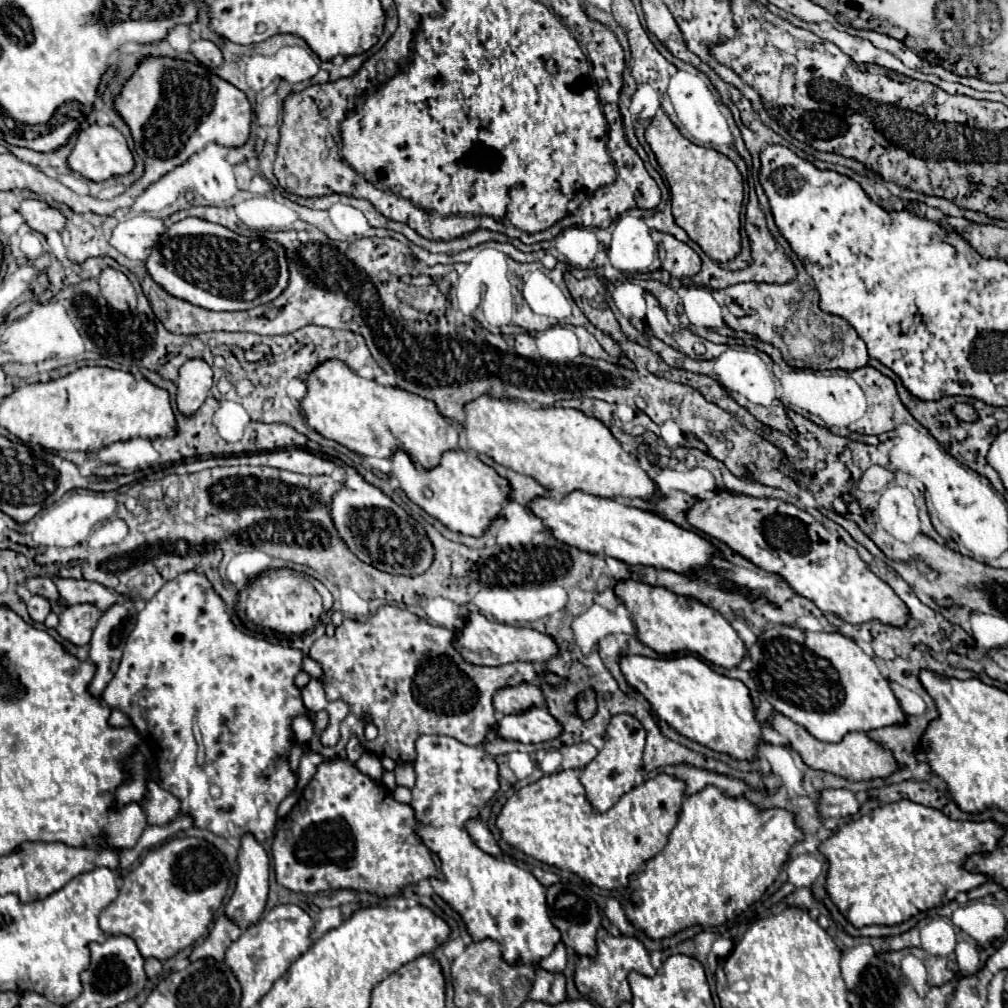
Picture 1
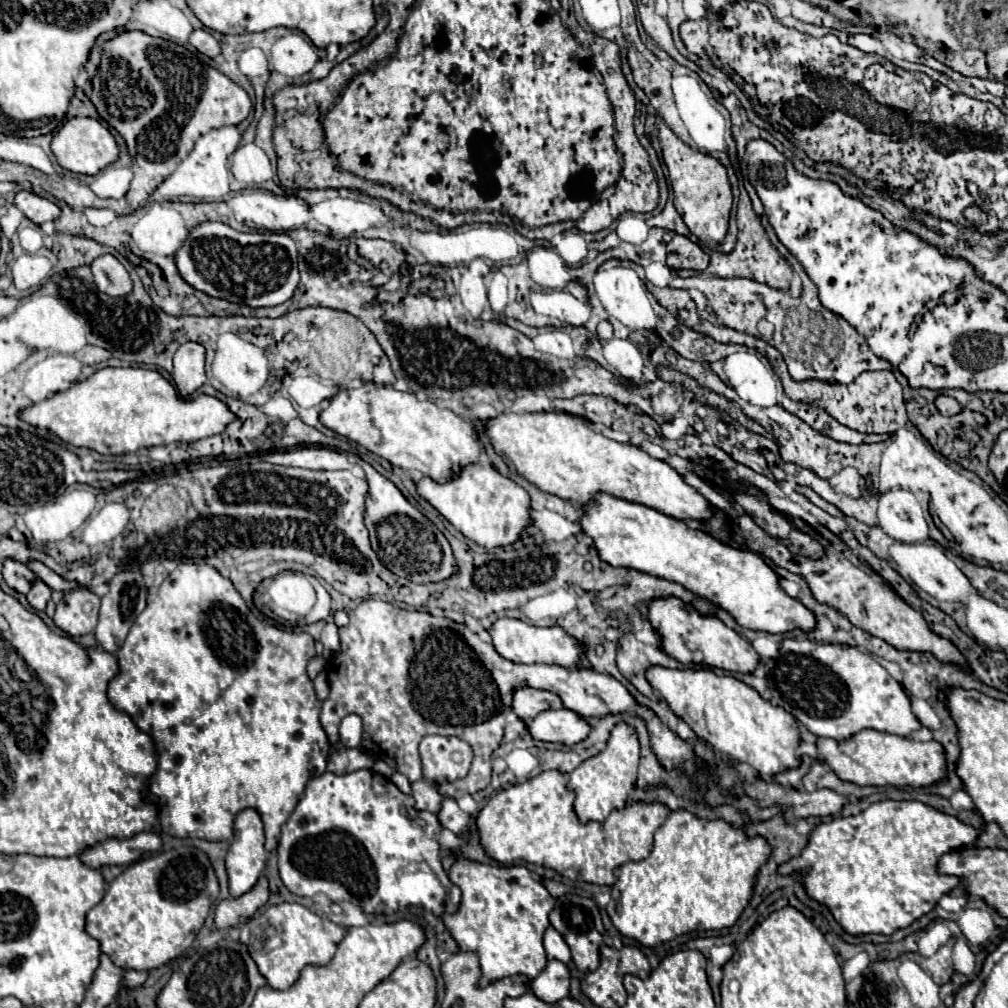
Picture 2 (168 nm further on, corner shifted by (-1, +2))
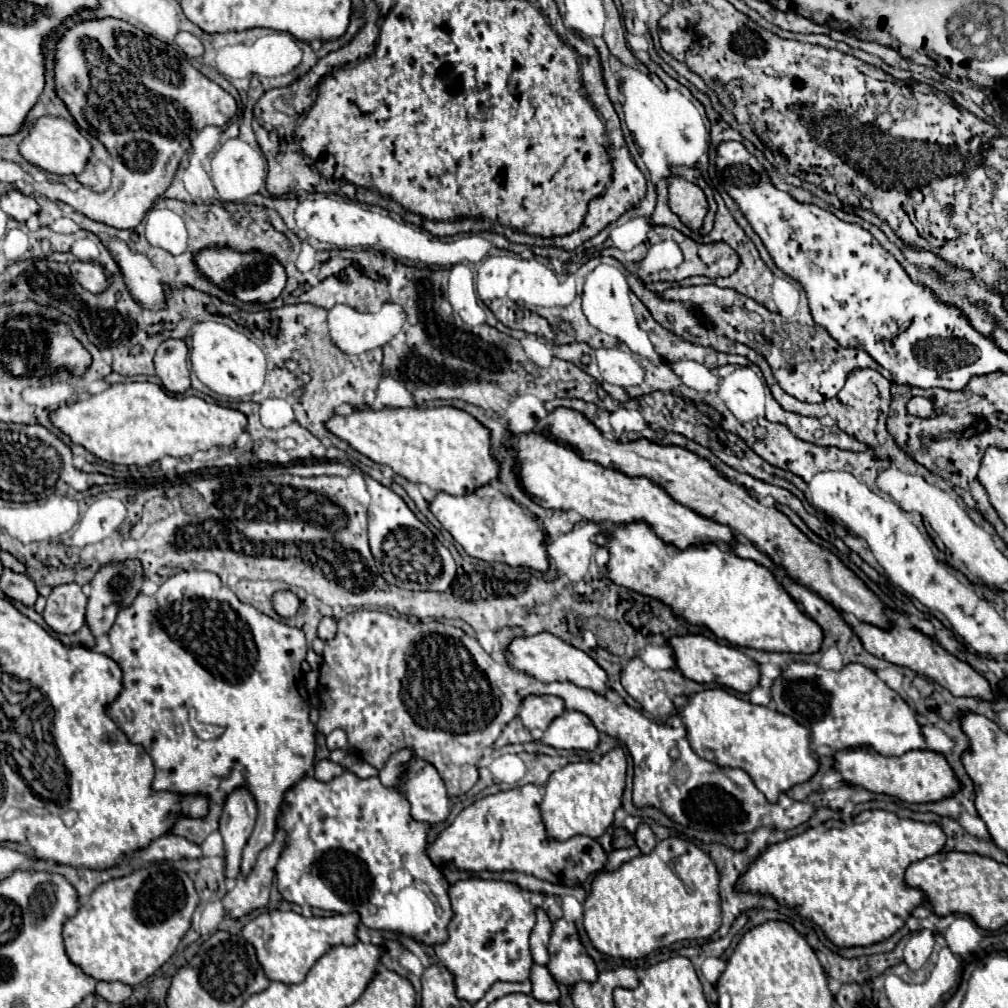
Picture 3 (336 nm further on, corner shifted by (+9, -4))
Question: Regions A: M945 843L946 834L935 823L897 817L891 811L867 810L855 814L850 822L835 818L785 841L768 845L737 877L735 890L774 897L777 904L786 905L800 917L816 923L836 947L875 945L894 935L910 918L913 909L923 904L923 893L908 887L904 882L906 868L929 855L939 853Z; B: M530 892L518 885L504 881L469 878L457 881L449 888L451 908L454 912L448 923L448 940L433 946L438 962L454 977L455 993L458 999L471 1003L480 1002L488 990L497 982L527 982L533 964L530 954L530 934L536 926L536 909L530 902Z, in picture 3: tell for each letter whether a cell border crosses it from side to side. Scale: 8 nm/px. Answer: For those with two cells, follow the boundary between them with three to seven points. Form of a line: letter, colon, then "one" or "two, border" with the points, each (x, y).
A: one
B: one

